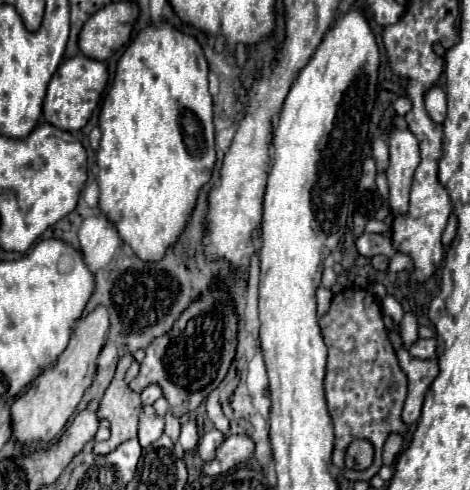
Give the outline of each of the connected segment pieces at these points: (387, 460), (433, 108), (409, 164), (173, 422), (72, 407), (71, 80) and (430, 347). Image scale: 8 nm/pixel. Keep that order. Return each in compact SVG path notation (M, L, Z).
M390 433L390 435L386 437L384 449L382 449L382 461L384 461L384 465L392 465L392 463L394 463L400 447L402 447L402 435Z
M438 87L430 89L430 91L426 93L424 103L426 103L428 115L430 115L436 123L442 123L442 121L446 119L446 95L444 95L442 89L438 89Z
M394 127L388 135L388 147L390 165L386 169L386 175L390 185L390 209L394 213L406 213L412 177L420 163L418 141L412 133Z
M168 411L168 413L166 413L164 421L166 421L164 433L166 433L166 435L170 435L170 439L172 439L172 441L178 441L178 433L180 433L180 423L178 423L178 419L176 419L176 417L172 415L172 411Z
M98 305L92 313L78 319L70 337L68 347L64 353L46 367L30 385L30 389L18 397L12 405L12 435L20 443L32 443L32 441L52 441L58 437L70 419L70 415L76 411L84 391L90 387L94 375L96 375L96 361L104 347L104 339L110 327L110 317L106 307Z
M84 55L66 59L58 67L58 71L54 73L54 77L48 85L48 93L44 99L44 119L62 131L82 129L88 123L92 111L96 109L100 93L104 91L106 83L108 83L108 71L106 71L104 63L86 59Z
M418 339L408 351L416 359L432 359L432 357L436 357L436 341L434 339Z

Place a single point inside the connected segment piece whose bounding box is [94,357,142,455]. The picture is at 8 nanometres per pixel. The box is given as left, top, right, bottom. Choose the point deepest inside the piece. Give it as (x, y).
(120, 405)

